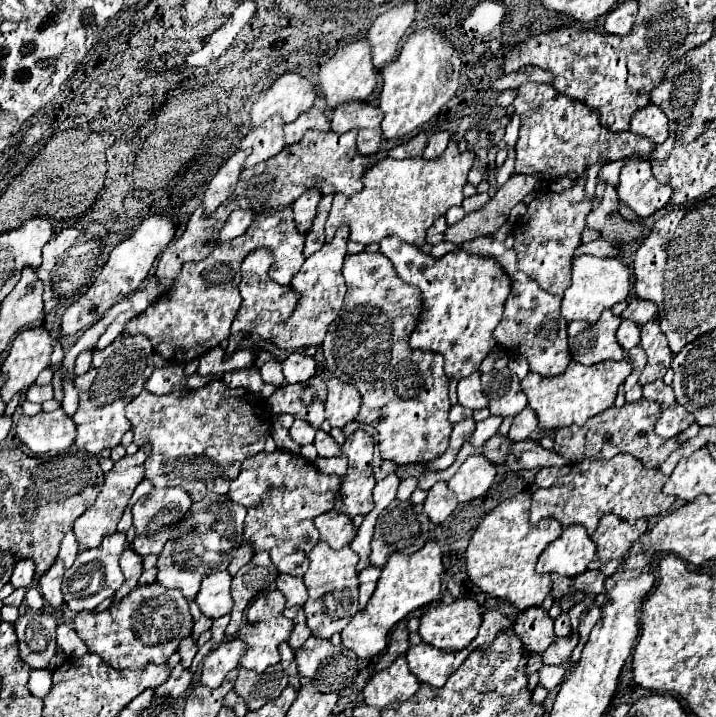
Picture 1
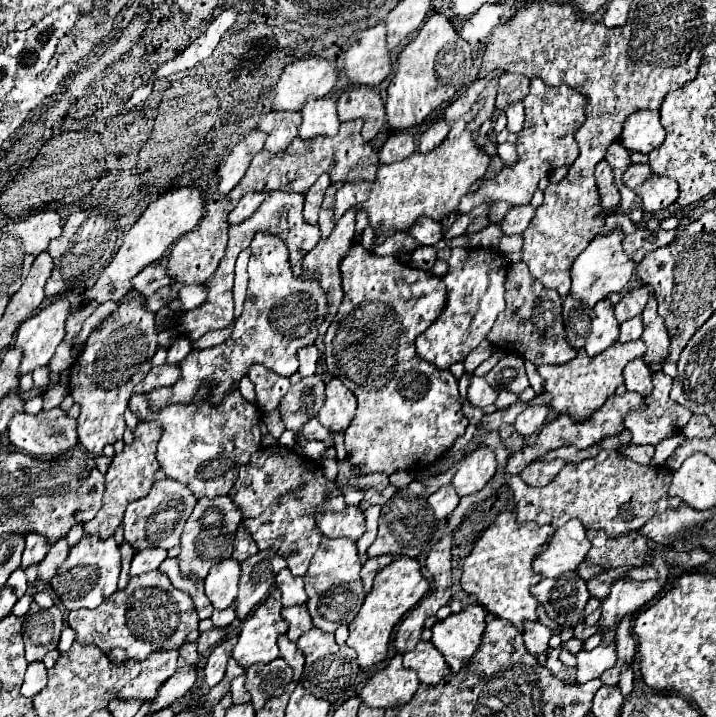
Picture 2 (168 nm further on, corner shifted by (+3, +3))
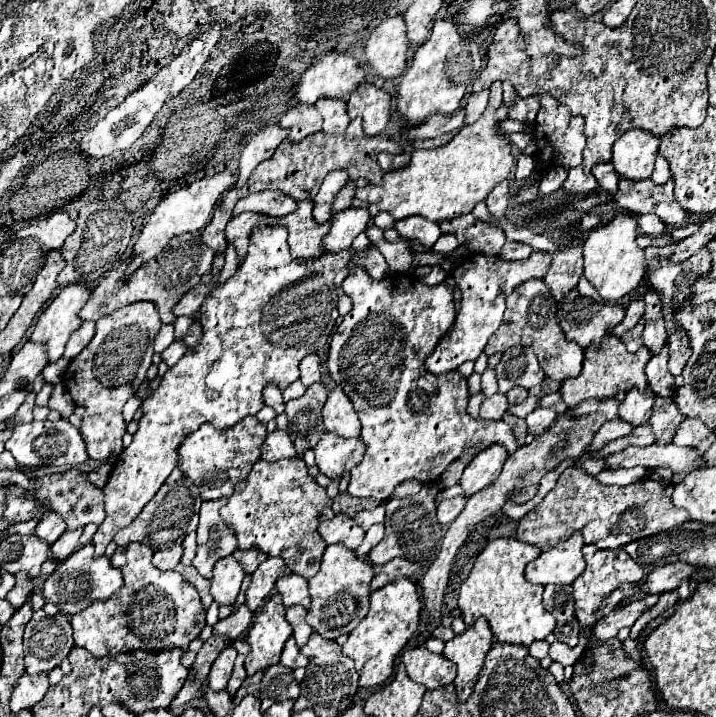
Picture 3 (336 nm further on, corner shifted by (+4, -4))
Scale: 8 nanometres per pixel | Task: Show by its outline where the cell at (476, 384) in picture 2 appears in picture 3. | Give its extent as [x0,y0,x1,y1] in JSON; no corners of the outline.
[481,393,509,421]

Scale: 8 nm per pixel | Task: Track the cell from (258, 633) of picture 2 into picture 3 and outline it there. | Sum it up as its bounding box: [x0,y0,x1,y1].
[245,595,293,675]

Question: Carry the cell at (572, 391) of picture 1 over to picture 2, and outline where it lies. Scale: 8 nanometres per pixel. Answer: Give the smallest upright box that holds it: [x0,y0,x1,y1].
[538,340,646,420]

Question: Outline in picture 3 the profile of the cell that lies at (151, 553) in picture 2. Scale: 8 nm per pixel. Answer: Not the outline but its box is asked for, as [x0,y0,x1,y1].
[153,545,183,571]

